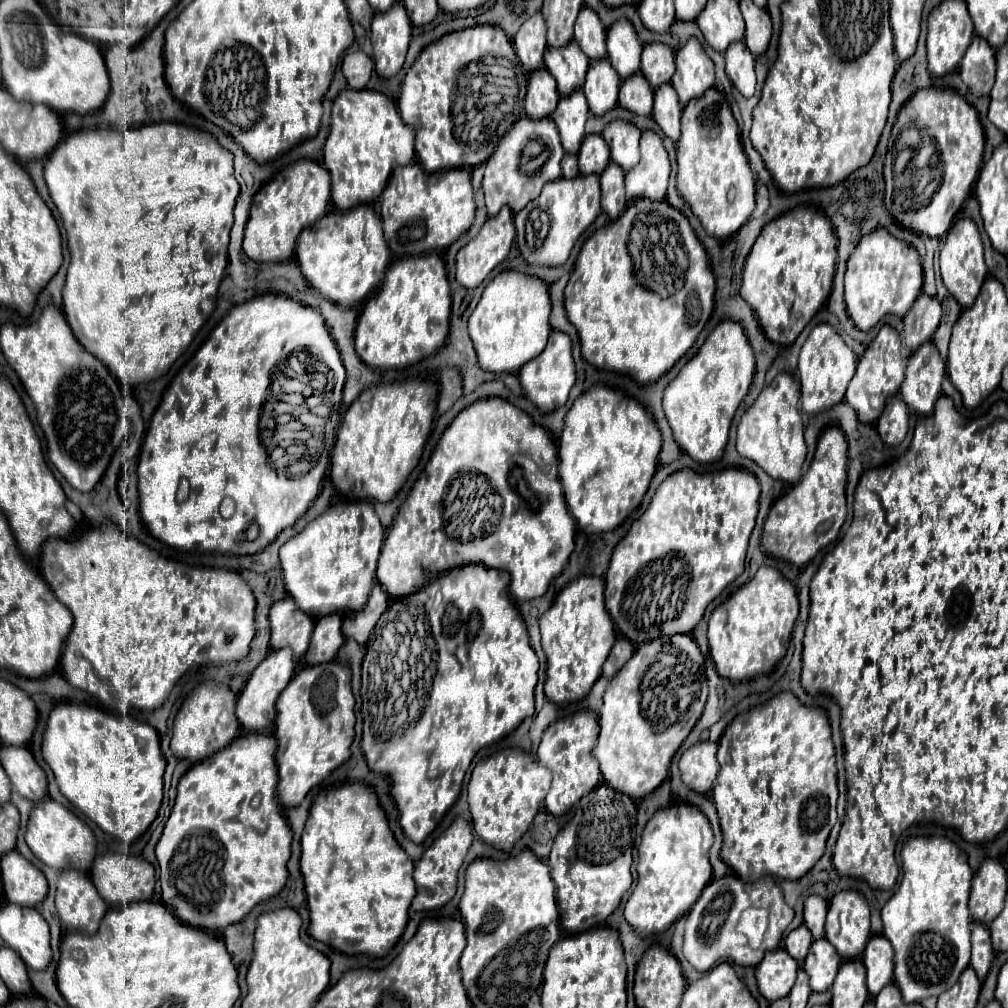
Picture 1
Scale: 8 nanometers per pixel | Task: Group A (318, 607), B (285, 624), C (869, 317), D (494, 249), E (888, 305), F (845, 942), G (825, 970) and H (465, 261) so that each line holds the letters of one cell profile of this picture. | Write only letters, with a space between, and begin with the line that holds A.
A
B
C E
D H
F
G

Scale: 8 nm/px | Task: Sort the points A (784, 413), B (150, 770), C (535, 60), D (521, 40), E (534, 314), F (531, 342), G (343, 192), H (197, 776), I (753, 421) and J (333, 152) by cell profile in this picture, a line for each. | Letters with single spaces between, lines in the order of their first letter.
A I
B
C D
E F
G J
H

